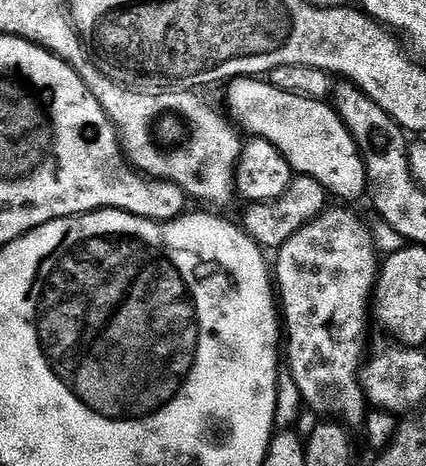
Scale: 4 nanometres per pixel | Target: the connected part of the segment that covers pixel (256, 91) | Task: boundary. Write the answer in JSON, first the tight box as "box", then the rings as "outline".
{"box":[231,77,368,201],"outline":[[[260,77],[231,80],[231,87],[232,107],[243,125],[253,131],[253,136],[275,145],[288,158],[296,175],[309,175],[318,180],[325,191],[335,198],[337,195],[340,201],[356,199],[367,192],[368,168],[364,165],[364,156],[335,106],[319,99],[308,99],[305,95],[286,93]]]}

